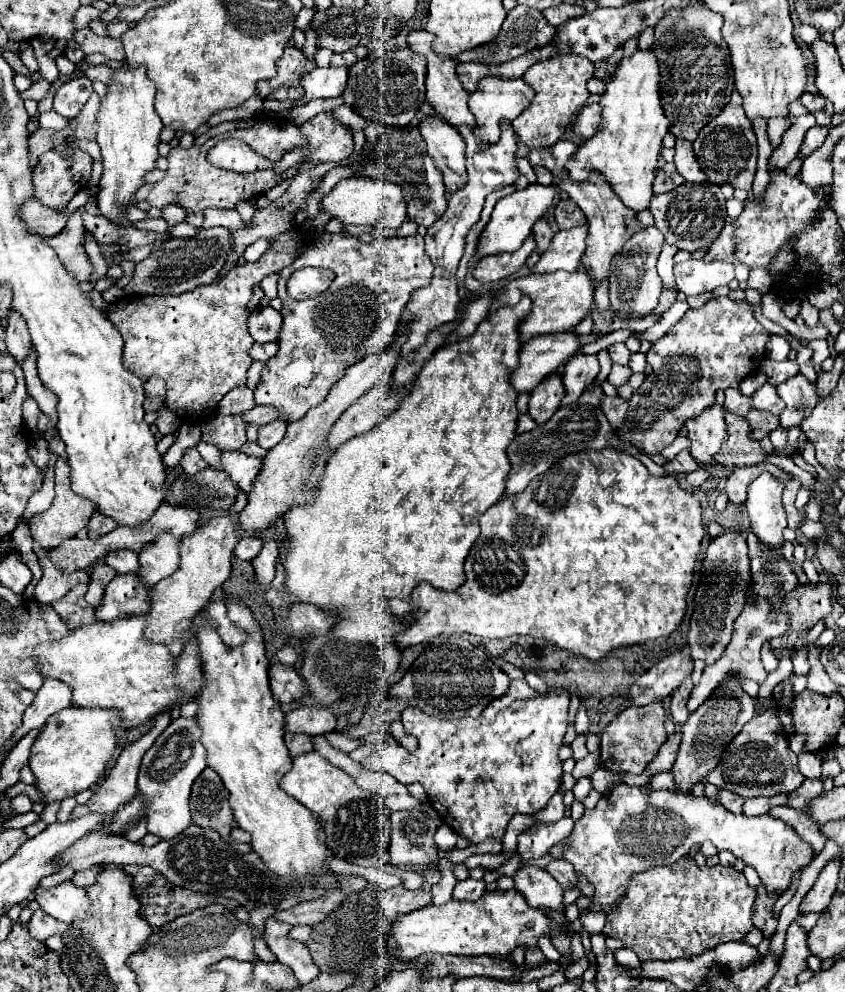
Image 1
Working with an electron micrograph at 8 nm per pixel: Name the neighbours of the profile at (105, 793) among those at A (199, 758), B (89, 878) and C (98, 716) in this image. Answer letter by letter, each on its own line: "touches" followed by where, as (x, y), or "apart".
A: touches (146, 751)
B: apart
C: touches (107, 772)

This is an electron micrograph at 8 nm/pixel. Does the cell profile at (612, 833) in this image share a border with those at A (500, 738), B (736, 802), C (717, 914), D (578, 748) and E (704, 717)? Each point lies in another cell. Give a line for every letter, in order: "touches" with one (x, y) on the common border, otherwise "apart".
A: apart
B: touches (725, 807)
C: touches (648, 869)
D: apart
E: touches (683, 792)

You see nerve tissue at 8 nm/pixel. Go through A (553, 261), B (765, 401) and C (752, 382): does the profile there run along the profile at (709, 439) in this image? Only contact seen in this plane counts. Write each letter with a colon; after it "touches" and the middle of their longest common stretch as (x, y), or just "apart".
A: apart
B: apart
C: apart

